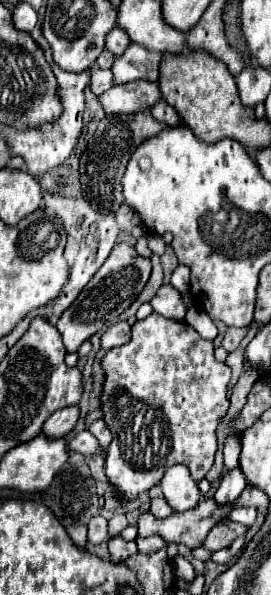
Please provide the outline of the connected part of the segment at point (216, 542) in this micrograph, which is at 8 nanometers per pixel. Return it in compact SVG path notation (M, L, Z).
M223 520L221 524L217 524L209 534L207 538L203 540L203 548L207 548L209 552L217 552L221 548L227 548L237 536L245 534L247 528L233 522L233 520Z

